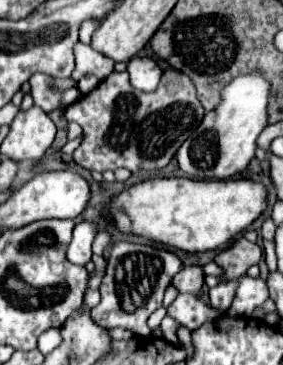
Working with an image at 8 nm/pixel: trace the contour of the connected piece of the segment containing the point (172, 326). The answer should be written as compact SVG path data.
M166 315L160 324L160 329L162 329L162 337L164 337L166 341L170 341L172 345L179 345L179 339L178 335L176 335L176 331L178 331L180 327L182 327L182 325L180 325L178 321L174 321L172 317L168 317L168 315Z

